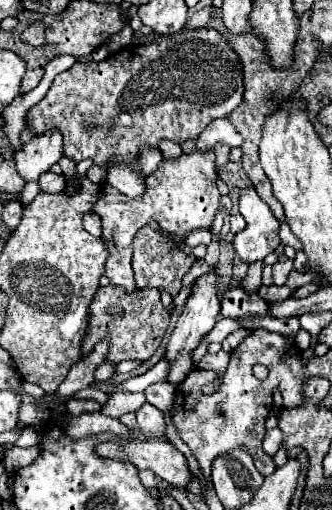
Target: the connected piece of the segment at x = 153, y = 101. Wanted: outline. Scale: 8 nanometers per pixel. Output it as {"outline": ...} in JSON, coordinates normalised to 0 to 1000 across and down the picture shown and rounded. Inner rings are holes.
{"outline":[[[605,55],[605,59],[569,59],[551,67],[521,67],[503,75],[485,75],[449,90],[398,90],[373,94],[346,104],[346,110],[328,110],[310,122],[232,122],[220,125],[220,133],[184,141],[166,149],[160,169],[148,173],[142,188],[99,208],[81,227],[75,227],[75,247],[93,255],[99,267],[136,263],[142,255],[178,255],[190,263],[190,306],[214,310],[220,318],[244,318],[244,314],[274,314],[286,325],[395,325],[401,333],[419,333],[419,306],[425,306],[425,286],[449,286],[449,290],[479,290],[485,275],[521,275],[533,282],[551,282],[557,275],[593,275],[593,267],[623,251],[623,243],[636,243],[654,231],[684,231],[732,196],[732,145],[726,145],[726,125],[714,106],[684,90],[678,75],[648,63],[642,55]]]}

